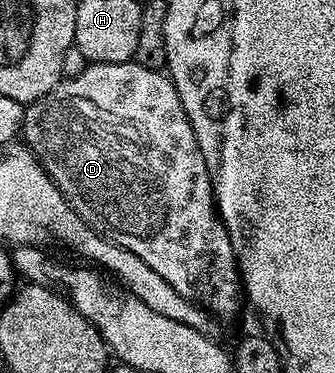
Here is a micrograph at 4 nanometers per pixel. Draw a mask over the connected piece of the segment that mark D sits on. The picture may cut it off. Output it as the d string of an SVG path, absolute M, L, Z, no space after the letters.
M128 62L125 64L92 64L88 63L85 71L76 76L69 76L60 80L59 85L53 90L49 90L49 94L45 94L40 100L34 100L33 103L26 105L23 113L23 131L21 133L21 140L26 147L30 148L32 154L41 162L41 166L46 170L53 178L53 182L61 190L61 194L68 202L71 203L71 208L82 218L83 221L90 226L92 230L97 233L98 236L104 236L109 242L121 246L125 250L133 250L133 254L137 254L137 258L141 258L141 262L145 262L145 266L149 266L149 270L157 270L157 274L161 274L161 278L165 278L165 282L169 282L169 286L173 286L173 290L177 290L177 294L181 294L185 298L192 301L192 303L199 305L201 308L207 309L212 316L216 318L222 318L222 316L231 316L238 310L242 304L245 304L245 293L243 291L243 282L239 275L239 267L235 261L235 255L233 254L233 242L229 238L229 234L225 230L223 225L223 219L219 217L219 210L215 207L215 192L211 189L211 175L209 170L205 166L205 158L201 154L201 146L197 146L197 138L193 134L193 126L189 122L189 118L185 114L183 109L183 103L181 98L177 94L175 84L171 80L170 75L164 74L162 71L154 72L149 70L145 66L136 64L134 62Z

